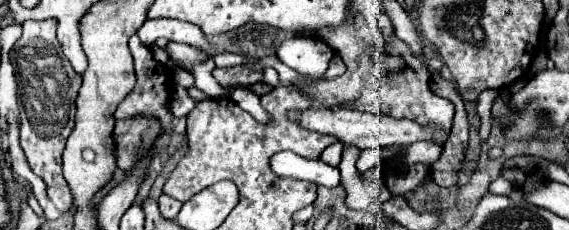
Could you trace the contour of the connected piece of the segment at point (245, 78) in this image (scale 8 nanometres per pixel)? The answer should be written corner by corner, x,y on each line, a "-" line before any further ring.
233,66
233,68
215,68
213,72
213,78
223,84
225,88
233,88
235,84
257,84
257,82
263,82
263,70
249,70
245,66

